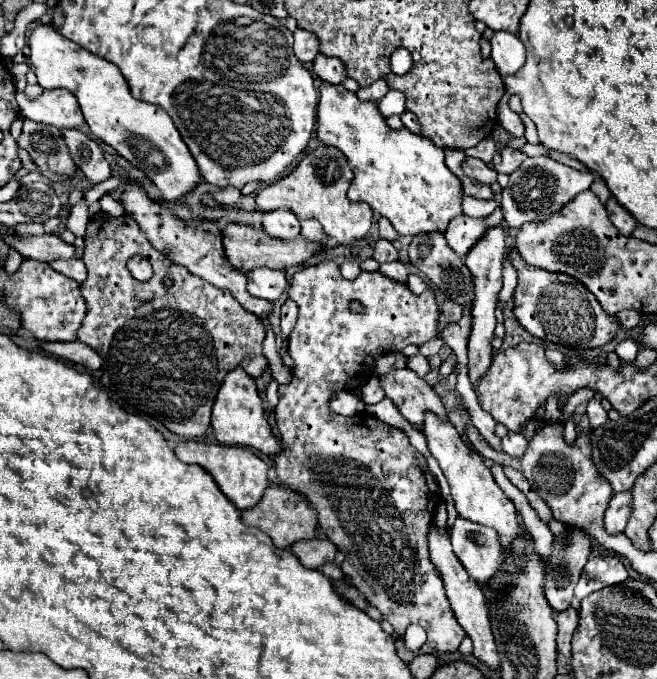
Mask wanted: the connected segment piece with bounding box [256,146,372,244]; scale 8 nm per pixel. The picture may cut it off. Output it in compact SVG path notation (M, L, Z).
M318 146L308 152L302 162L286 178L276 180L274 184L262 188L256 194L258 210L272 212L278 208L292 210L298 220L318 220L328 238L336 244L354 244L362 240L372 226L372 208L362 202L350 202L346 192L352 182L352 170L342 152L330 146Z

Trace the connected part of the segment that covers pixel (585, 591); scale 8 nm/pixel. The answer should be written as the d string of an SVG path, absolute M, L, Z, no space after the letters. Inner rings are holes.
M610 554L592 556L582 570L580 582L576 586L576 598L582 600L596 590L602 590L612 584L622 584L626 578L628 578L628 570L618 556L610 556Z

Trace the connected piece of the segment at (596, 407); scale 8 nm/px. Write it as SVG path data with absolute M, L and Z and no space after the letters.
M592 398L592 400L588 402L586 414L588 414L588 420L590 420L590 426L592 426L592 428L600 428L602 424L608 422L608 412L604 410L604 406L600 404L598 398Z

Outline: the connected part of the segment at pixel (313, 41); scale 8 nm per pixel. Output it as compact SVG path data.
M294 34L294 54L300 62L312 62L320 54L320 40L316 34Z

